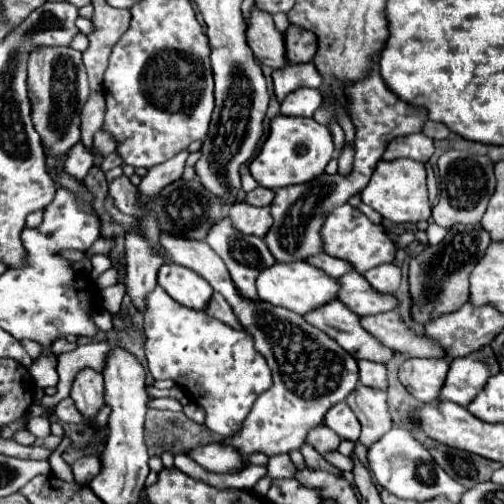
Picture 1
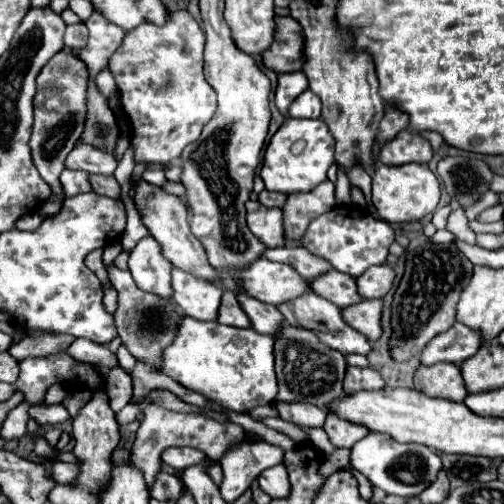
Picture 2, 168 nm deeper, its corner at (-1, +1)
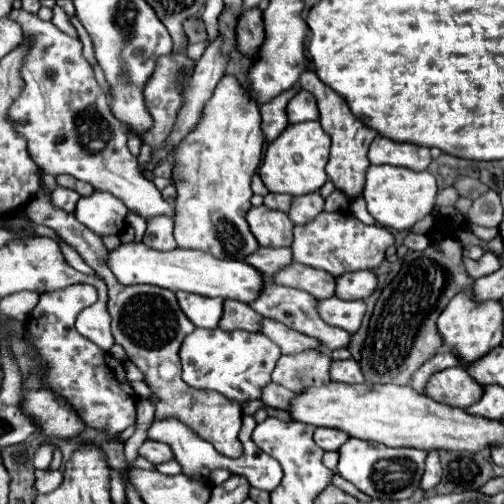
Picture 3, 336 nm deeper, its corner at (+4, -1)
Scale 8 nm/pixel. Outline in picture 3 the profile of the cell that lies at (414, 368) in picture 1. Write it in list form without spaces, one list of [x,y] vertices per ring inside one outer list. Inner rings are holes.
[[[462,366],[434,374],[426,386],[426,396],[454,408],[468,408],[478,402],[482,394],[484,386],[476,384],[476,380]]]

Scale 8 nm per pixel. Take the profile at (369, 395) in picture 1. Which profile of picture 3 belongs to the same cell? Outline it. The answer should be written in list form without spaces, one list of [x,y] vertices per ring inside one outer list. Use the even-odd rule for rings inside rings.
[[[348,358],[348,360],[334,360],[332,362],[330,380],[346,382],[346,384],[360,384],[360,382],[364,382],[364,376],[360,372],[358,362],[354,358]]]

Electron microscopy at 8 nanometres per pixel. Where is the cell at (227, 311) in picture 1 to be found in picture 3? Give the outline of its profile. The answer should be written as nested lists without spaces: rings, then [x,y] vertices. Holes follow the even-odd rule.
[[[224,302],[224,314],[220,320],[220,328],[226,332],[232,330],[248,330],[248,332],[260,332],[262,316],[256,314],[250,306],[244,302]]]

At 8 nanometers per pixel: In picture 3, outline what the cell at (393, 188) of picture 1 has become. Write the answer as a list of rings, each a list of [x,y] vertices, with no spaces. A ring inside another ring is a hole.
[[[370,166],[366,172],[364,200],[368,212],[374,216],[376,224],[392,230],[410,230],[418,220],[434,210],[436,196],[436,178],[430,172],[414,172],[408,168],[394,166]]]

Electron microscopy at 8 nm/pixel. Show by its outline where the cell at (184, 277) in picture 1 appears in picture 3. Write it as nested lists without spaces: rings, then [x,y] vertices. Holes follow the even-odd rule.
[[[176,292],[182,312],[198,328],[216,328],[224,310],[224,298],[200,298],[200,294]]]

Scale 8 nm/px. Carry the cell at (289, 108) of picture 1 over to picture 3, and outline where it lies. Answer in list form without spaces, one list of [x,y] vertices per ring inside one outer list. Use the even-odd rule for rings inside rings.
[[[300,90],[286,108],[288,114],[288,122],[290,124],[298,124],[298,122],[306,122],[306,120],[318,120],[318,106],[316,106],[316,98],[304,90]]]

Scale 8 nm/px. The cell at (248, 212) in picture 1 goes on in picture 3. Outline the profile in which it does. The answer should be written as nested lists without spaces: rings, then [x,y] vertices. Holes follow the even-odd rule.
[[[258,206],[258,208],[250,208],[250,212],[246,214],[246,222],[248,222],[248,226],[260,246],[288,248],[292,244],[294,224],[286,212]]]

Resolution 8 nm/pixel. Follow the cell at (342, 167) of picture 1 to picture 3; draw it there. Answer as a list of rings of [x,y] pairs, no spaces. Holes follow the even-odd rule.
[[[360,196],[360,198],[356,198],[356,200],[352,202],[350,210],[352,210],[352,214],[354,214],[360,222],[364,222],[364,224],[376,224],[376,222],[374,222],[374,218],[368,214],[366,204],[364,204],[364,198],[362,198],[362,196]]]

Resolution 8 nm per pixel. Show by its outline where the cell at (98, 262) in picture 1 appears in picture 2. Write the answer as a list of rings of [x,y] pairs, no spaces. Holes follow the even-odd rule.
[[[116,241],[116,242],[111,242],[108,243],[104,248],[103,248],[103,263],[105,265],[110,265],[114,262],[116,257],[122,252],[122,246],[121,243]]]

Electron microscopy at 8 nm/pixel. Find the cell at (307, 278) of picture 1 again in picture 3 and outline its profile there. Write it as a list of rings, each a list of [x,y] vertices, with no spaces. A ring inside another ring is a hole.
[[[128,242],[108,252],[106,264],[114,272],[118,282],[124,286],[152,284],[172,292],[184,290],[184,292],[192,292],[200,296],[220,296],[220,298],[230,298],[238,302],[252,302],[254,298],[258,298],[264,286],[264,276],[252,266],[248,266],[246,262],[218,260],[212,254],[202,250],[174,248],[174,250],[162,252],[162,250],[152,250],[150,246],[144,246],[144,242]]]

